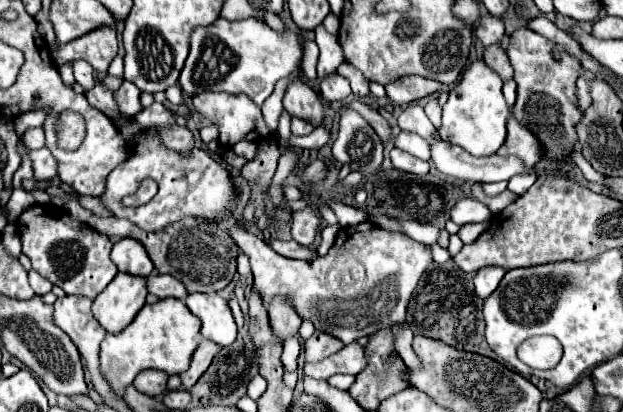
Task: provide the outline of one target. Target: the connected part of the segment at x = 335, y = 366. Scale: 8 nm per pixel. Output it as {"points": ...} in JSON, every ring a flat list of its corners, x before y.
{"points":[[358,342,346,344,342,350,332,354,330,358,316,362,316,364,306,364,304,374,310,378,320,378,326,380,332,374,352,374,356,376,366,368,366,350]]}

